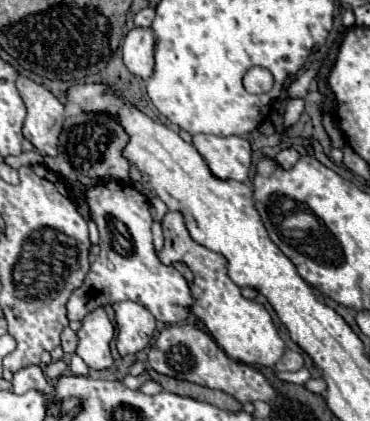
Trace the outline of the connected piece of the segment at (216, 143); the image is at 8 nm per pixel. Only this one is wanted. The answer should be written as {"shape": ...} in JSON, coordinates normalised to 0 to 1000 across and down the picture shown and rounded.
{"shape":[[[530,318],[519,337],[578,418],[627,423],[643,432],[676,428],[681,356],[659,328],[643,323],[595,328],[578,318]]]}

